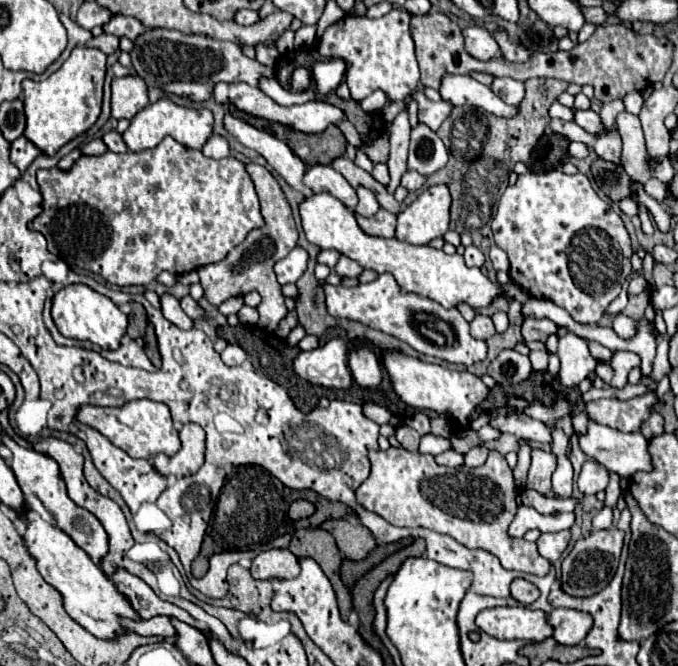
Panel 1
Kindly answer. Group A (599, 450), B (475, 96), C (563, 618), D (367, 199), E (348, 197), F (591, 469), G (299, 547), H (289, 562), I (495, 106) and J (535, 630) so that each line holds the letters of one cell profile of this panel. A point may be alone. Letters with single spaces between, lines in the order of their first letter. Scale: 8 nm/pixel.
A
B I
C
D
E
F
G
H
J

